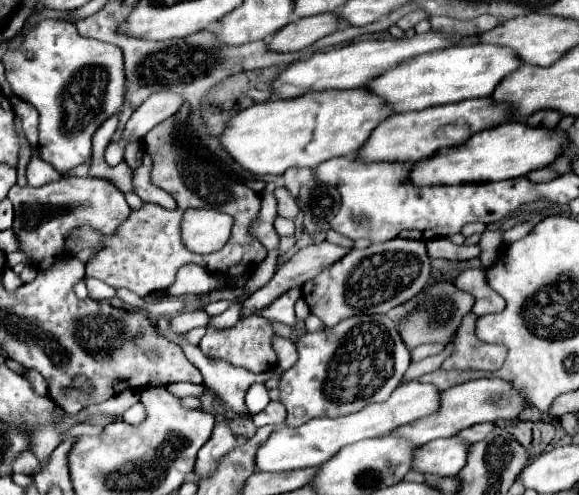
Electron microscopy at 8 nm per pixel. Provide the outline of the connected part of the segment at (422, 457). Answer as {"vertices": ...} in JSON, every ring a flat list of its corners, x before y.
{"vertices":[[461,437,435,439,417,449,413,469,439,477,455,477,467,463,471,443]]}

